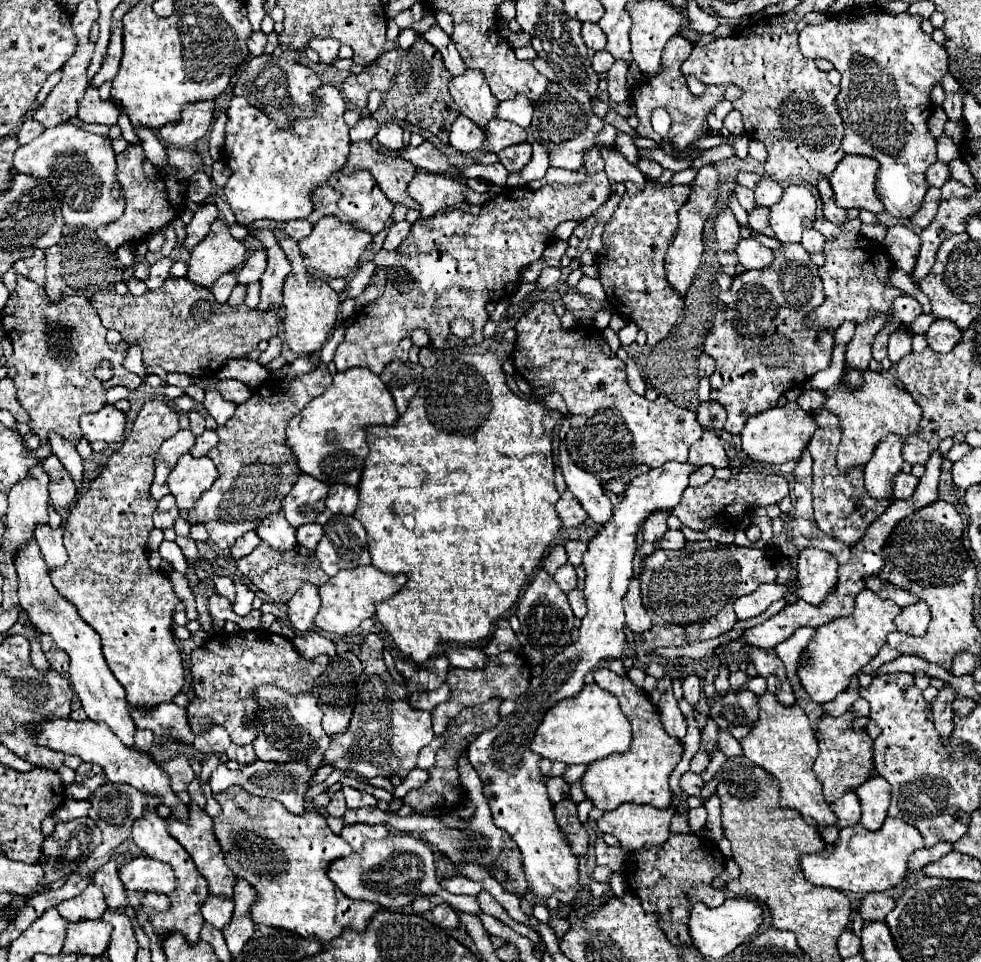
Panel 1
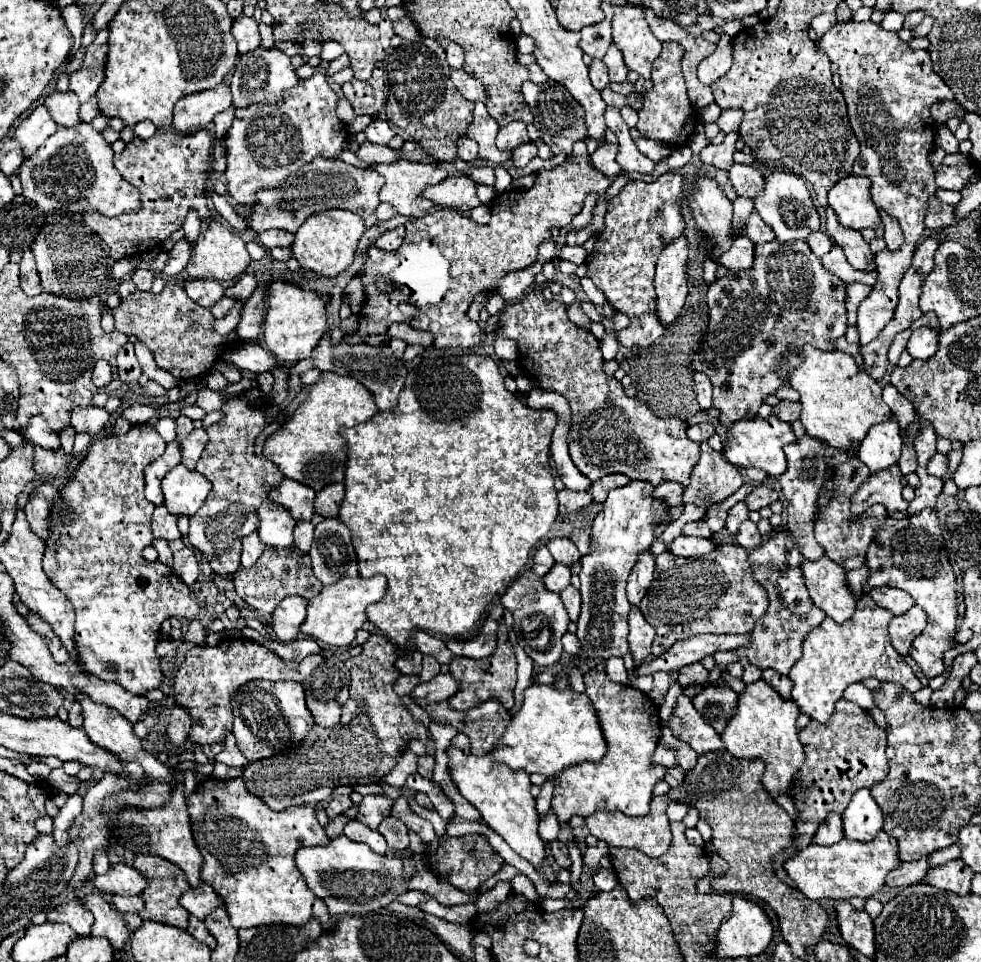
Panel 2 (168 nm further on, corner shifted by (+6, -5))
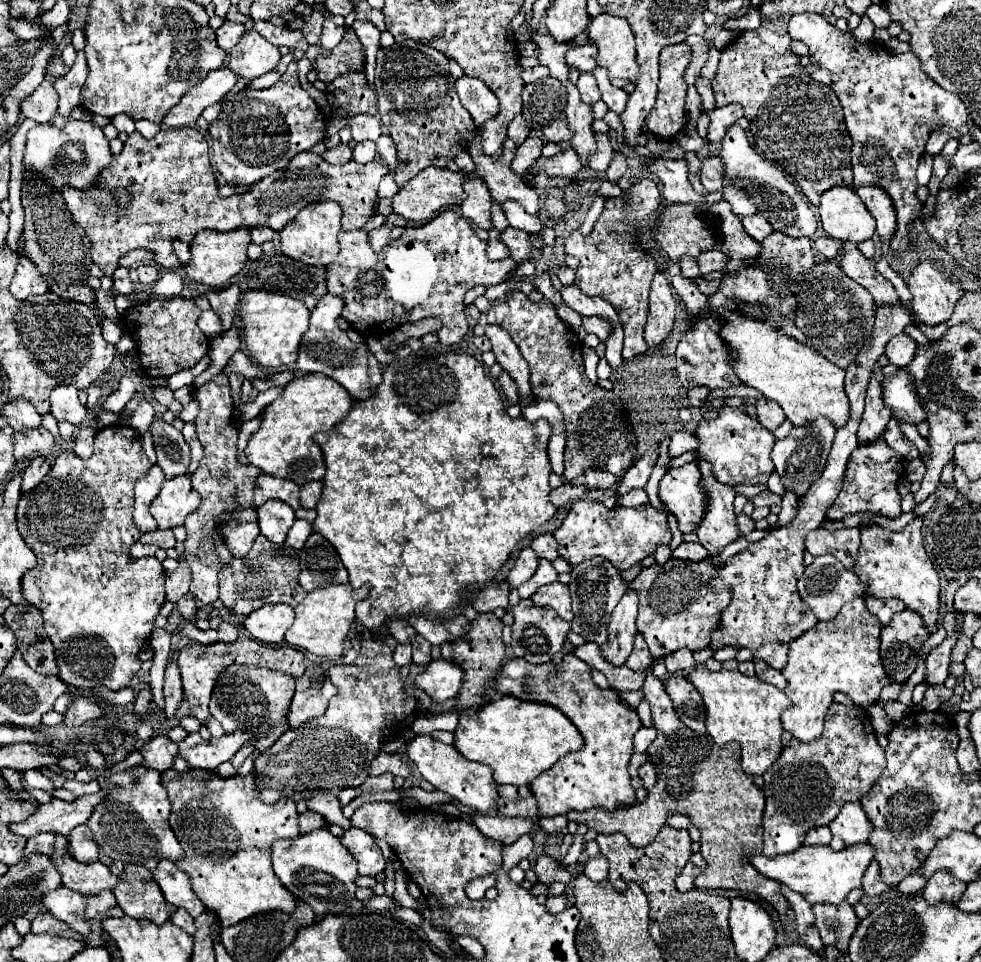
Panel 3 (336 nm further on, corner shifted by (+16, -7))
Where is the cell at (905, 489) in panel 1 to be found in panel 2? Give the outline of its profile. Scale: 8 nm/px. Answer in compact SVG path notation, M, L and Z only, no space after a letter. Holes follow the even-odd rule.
M894 464L878 474L870 474L868 480L854 492L850 500L850 512L854 516L864 514L870 506L882 504L888 512L906 512L908 502L902 498L902 472Z

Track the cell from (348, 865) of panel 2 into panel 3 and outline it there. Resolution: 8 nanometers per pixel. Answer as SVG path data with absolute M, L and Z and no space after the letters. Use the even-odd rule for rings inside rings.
M328 828L302 834L294 840L276 840L276 844L272 844L272 864L280 882L296 898L310 904L318 918L326 914L342 914L356 898L356 878L360 876L356 860L348 848L340 844L340 838L328 832Z

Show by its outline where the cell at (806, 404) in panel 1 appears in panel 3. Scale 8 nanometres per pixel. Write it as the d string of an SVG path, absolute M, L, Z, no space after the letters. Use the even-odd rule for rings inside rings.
M766 398L758 400L756 412L758 412L758 422L764 424L764 428L768 428L768 430L776 430L786 420L780 404L776 404L772 400L766 400Z

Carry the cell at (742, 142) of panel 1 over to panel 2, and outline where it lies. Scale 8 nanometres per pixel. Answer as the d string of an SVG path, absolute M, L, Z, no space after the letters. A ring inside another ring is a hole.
M732 164L732 168L728 170L728 178L736 190L738 196L746 196L746 198L756 198L762 192L762 174L758 168L754 166L746 166L746 164Z

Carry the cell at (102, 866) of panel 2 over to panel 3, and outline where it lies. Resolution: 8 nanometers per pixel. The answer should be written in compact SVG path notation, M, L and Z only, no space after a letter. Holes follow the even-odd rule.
M84 824L80 828L74 828L72 834L68 836L70 842L70 854L82 862L82 864L92 864L98 860L98 848L96 842L92 840L92 836L88 836L88 828L84 828Z

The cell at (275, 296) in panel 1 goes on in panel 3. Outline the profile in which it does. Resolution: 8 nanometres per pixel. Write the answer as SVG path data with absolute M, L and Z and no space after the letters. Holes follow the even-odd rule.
M232 326L228 332L224 332L222 336L216 336L210 340L210 352L208 356L212 358L212 364L208 370L204 370L196 380L194 380L194 388L200 388L204 382L212 380L212 376L218 376L220 370L224 368L224 364L232 358L232 354L240 348L242 336L240 336L240 328Z

